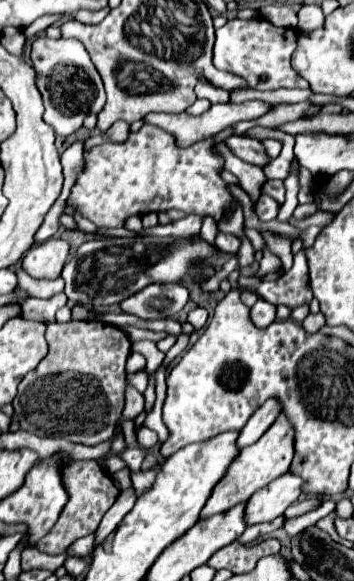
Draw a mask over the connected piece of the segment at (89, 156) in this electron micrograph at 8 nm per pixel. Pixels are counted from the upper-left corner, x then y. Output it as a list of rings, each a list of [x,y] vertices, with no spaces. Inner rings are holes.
[[[144,125],[140,131],[130,133],[124,143],[90,147],[84,151],[84,167],[70,191],[68,205],[74,209],[74,215],[108,229],[124,227],[130,215],[162,213],[170,209],[198,217],[208,215],[220,223],[224,217],[232,215],[234,197],[220,177],[224,159],[214,153],[214,145],[214,139],[204,139],[190,147],[180,147],[172,133],[156,125]]]

